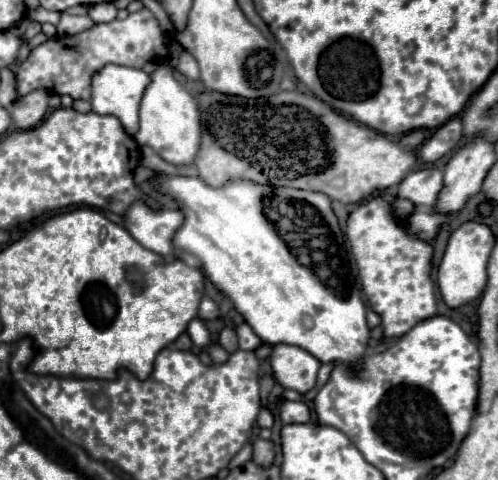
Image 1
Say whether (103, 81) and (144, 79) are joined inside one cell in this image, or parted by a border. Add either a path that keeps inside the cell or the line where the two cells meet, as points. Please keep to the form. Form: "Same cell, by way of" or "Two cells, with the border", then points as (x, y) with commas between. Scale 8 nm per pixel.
Same cell, by way of (115, 87)

